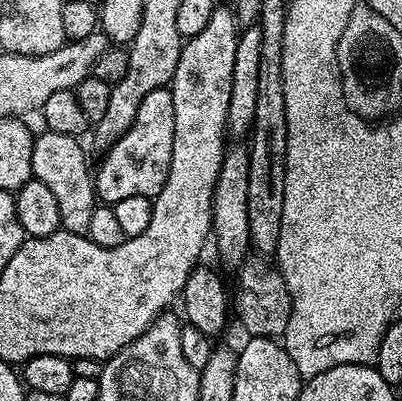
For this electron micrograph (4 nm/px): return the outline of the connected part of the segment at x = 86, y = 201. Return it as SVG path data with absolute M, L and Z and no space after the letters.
M41 130L32 141L32 177L42 181L58 200L60 226L75 235L87 235L94 209L98 206L93 168L88 168L81 140L75 135Z

